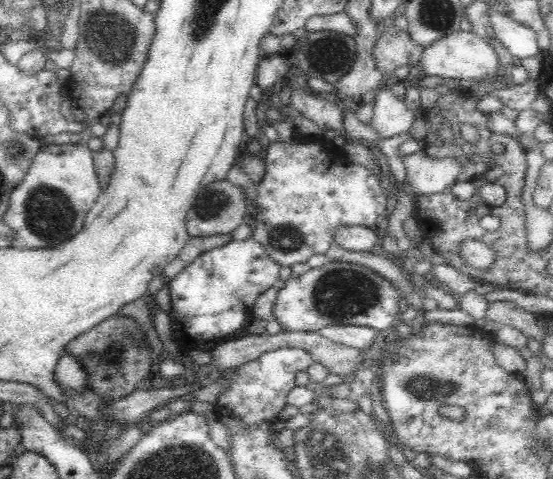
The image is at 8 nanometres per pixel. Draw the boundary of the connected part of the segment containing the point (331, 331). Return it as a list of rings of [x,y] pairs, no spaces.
[[[328,325],[319,333],[337,344],[347,345],[363,352],[374,343],[375,331],[360,325]]]

